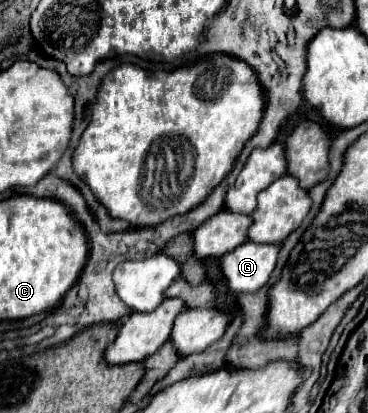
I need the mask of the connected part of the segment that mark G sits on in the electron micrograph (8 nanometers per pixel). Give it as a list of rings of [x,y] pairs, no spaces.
[[[246,241],[222,257],[222,273],[234,293],[254,293],[264,287],[278,263],[278,245]]]

